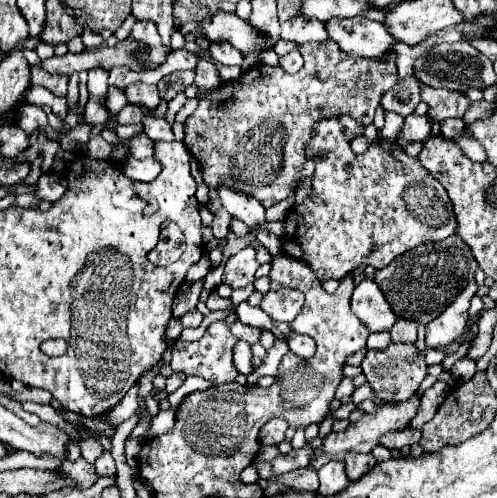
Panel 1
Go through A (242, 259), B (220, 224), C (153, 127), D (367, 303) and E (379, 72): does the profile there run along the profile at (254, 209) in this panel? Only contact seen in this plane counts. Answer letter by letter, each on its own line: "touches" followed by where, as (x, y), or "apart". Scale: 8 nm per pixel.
A: apart
B: touches (227, 212)
C: apart
D: apart
E: touches (233, 188)

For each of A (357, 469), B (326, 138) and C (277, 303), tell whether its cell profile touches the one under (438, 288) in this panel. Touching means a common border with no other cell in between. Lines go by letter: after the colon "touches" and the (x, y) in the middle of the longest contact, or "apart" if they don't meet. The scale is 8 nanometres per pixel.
A: apart
B: touches (413, 248)
C: apart

